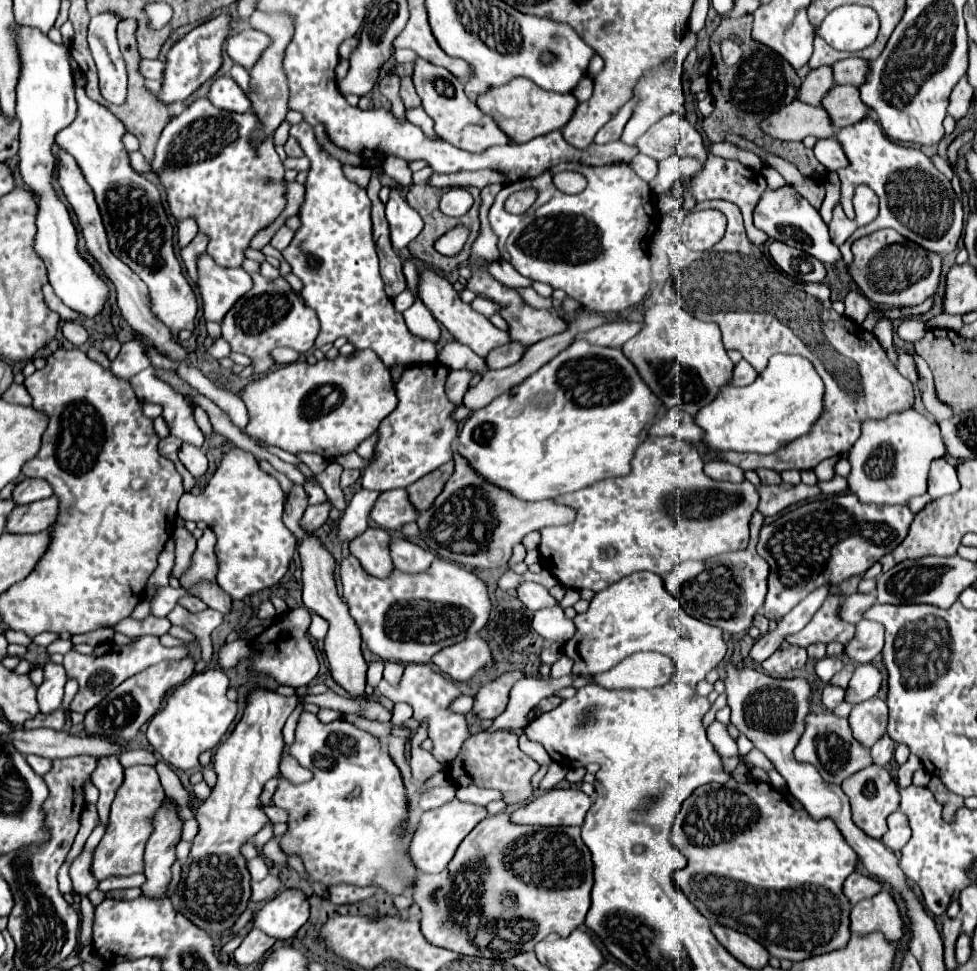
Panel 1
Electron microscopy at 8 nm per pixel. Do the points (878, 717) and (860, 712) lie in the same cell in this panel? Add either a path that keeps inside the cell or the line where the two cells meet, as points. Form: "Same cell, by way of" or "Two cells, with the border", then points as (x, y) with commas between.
Same cell, by way of (871, 707)

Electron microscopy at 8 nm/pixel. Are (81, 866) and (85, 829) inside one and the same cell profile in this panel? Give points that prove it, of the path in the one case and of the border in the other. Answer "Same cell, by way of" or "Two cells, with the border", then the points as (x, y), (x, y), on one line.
Two cells, with the border (70, 864), (82, 852), (88, 837), (99, 825), (99, 822)

